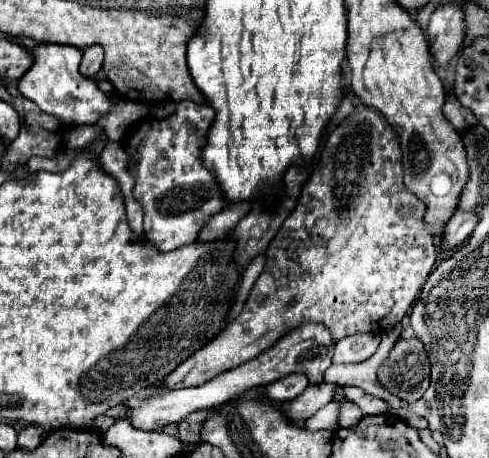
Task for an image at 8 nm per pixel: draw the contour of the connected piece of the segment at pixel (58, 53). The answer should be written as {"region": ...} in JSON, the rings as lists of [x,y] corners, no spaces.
{"region":[[[40,44],[34,54],[34,64],[20,78],[18,90],[22,96],[38,104],[38,108],[54,118],[58,118],[60,126],[76,128],[82,124],[96,124],[102,116],[106,116],[122,98],[118,94],[106,94],[98,88],[96,80],[84,78],[78,70],[82,52],[72,46],[62,44]]]}

